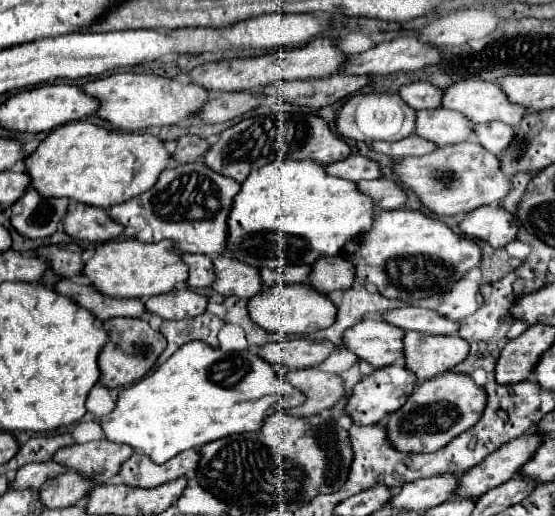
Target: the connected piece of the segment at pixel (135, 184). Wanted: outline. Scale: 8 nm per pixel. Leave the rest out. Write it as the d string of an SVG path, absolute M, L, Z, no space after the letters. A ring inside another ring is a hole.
M87 121L67 123L51 131L39 147L23 159L25 173L29 175L29 187L33 187L43 197L67 197L71 201L79 201L91 207L109 209L111 205L125 203L127 199L133 199L147 189L155 185L161 171L171 161L171 155L167 153L161 139L147 135L147 133L123 133L123 131L107 131L103 127L97 127Z

